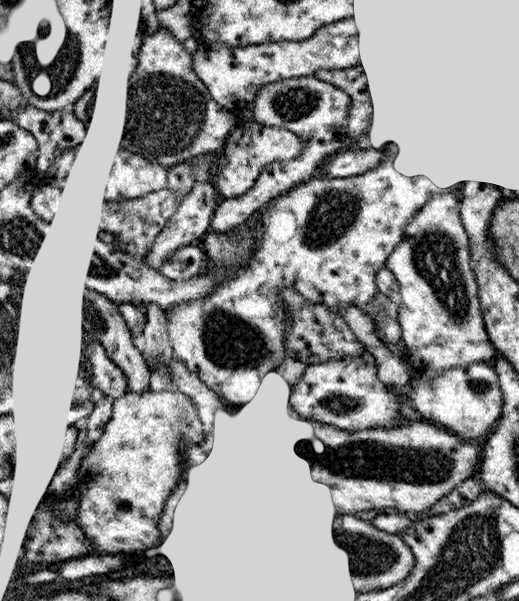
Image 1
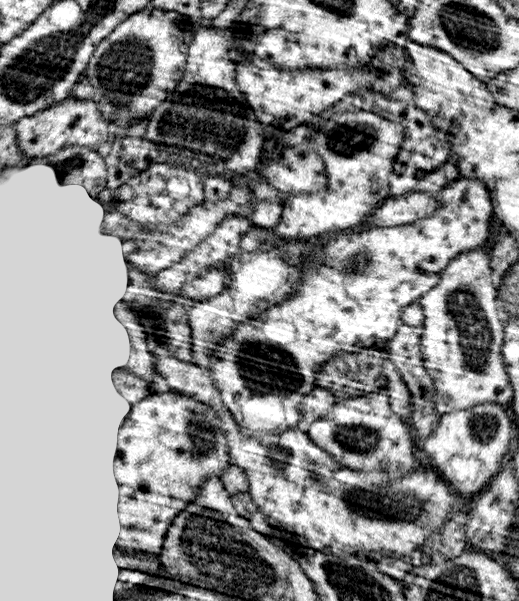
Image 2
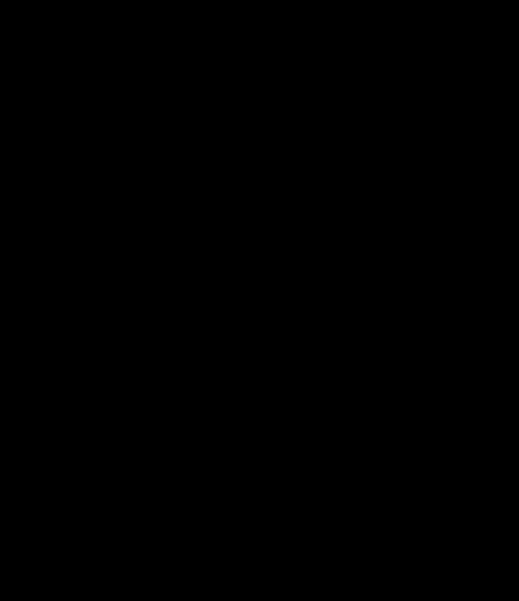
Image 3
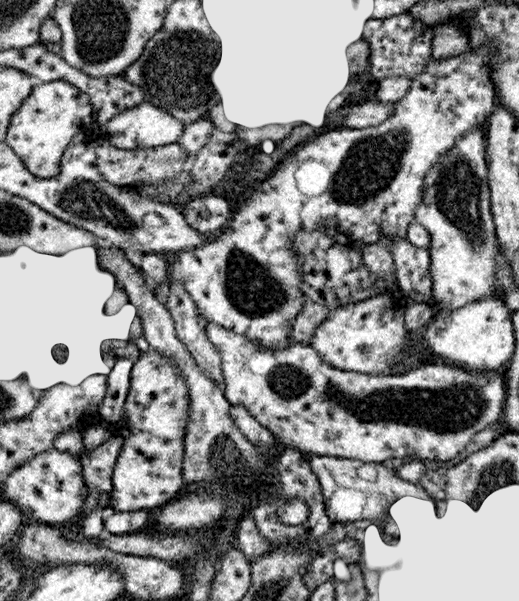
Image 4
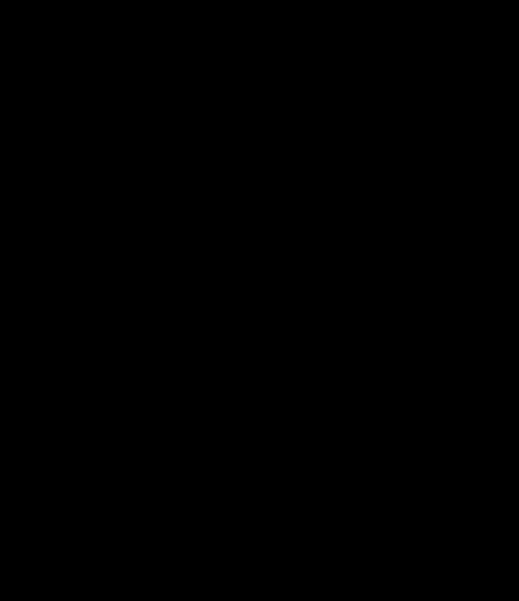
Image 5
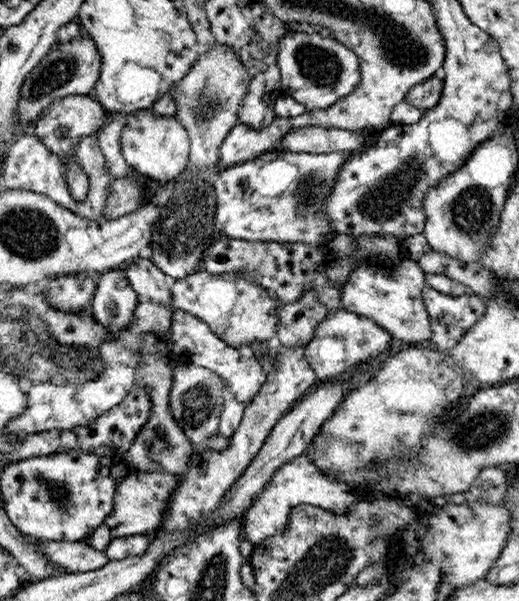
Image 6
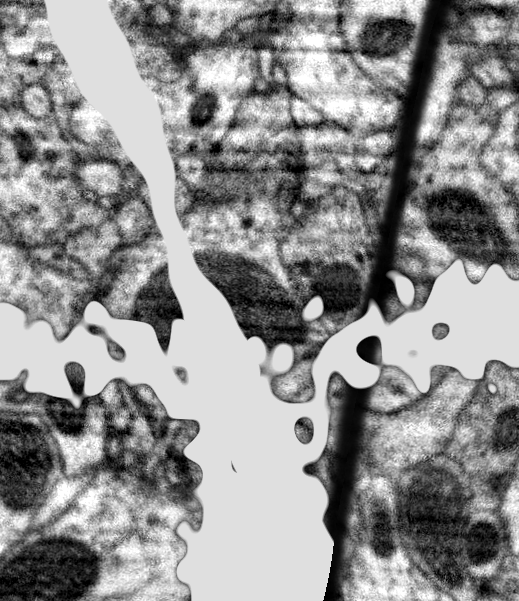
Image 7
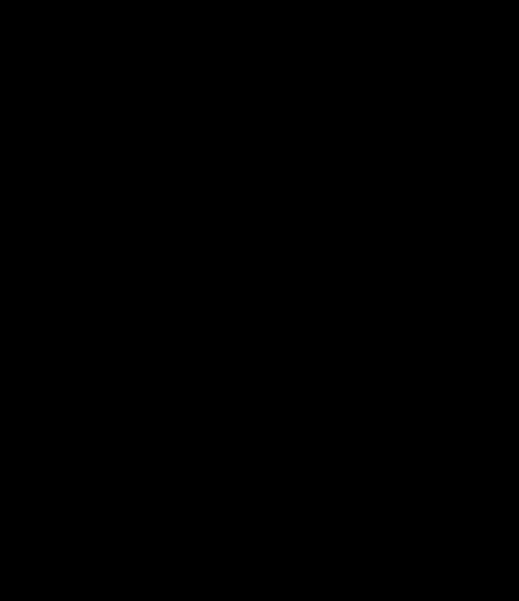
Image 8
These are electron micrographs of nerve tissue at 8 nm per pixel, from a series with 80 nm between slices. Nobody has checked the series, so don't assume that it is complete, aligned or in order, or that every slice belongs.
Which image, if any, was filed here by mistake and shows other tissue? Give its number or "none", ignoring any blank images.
7

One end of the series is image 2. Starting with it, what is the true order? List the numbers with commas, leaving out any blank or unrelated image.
2, 1, 4, 6

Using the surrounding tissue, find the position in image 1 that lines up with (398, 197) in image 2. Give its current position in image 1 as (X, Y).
(360, 149)

